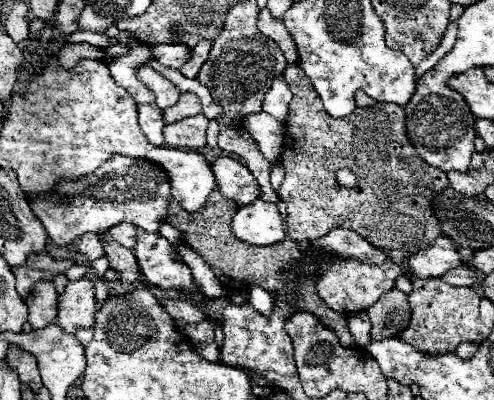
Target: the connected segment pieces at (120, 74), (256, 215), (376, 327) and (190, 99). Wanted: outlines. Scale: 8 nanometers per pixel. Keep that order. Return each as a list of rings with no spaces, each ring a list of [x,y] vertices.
[[[134,49],[128,51],[128,55],[110,61],[114,81],[124,89],[128,89],[128,93],[136,99],[136,103],[154,103],[152,91],[148,91],[148,87],[144,87],[144,83],[140,83],[140,79],[136,77],[136,71],[150,59],[154,59],[150,49]]]
[[[260,199],[236,211],[232,229],[238,239],[250,245],[274,245],[286,237],[278,205]]]
[[[398,289],[386,291],[372,307],[366,309],[372,329],[372,341],[386,337],[400,337],[410,323],[410,305],[406,293]]]
[[[182,93],[180,101],[174,107],[170,107],[170,109],[164,111],[164,121],[166,123],[174,123],[174,121],[180,121],[180,119],[196,115],[196,113],[202,113],[202,105],[200,105],[198,95],[194,95],[194,93]]]

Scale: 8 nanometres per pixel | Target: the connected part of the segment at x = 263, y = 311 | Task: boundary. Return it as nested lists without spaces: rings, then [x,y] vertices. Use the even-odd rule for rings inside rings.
[[[252,287],[248,291],[248,303],[264,317],[268,317],[272,313],[272,305],[274,305],[274,299],[272,295],[268,295],[266,291],[260,291],[260,287]]]

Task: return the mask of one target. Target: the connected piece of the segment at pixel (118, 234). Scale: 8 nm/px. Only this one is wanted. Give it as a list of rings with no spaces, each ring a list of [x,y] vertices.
[[[120,223],[120,225],[112,227],[112,229],[108,229],[108,231],[102,235],[102,239],[108,239],[108,237],[110,237],[110,239],[122,243],[124,247],[132,249],[132,247],[136,245],[134,231],[136,231],[136,227],[132,227],[132,223]]]

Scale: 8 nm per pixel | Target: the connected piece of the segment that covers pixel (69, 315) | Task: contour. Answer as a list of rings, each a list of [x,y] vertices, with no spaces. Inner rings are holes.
[[[90,279],[68,281],[64,293],[58,297],[58,323],[64,331],[76,333],[76,329],[92,327],[96,313],[94,283]]]

